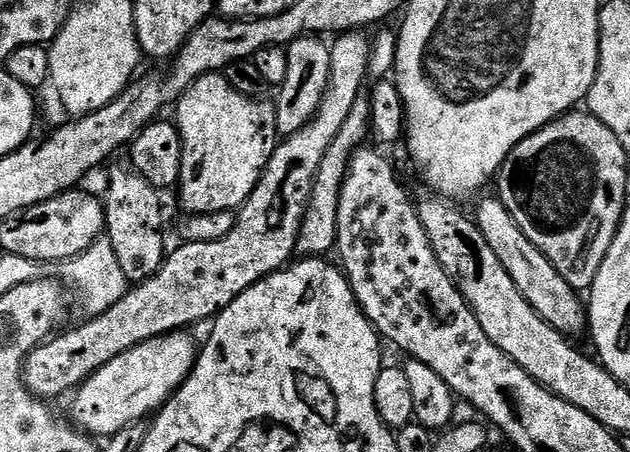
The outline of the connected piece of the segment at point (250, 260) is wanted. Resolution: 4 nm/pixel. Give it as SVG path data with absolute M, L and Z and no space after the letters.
M359 29L344 31L336 38L339 40L335 44L333 42L330 44L331 77L327 90L323 92L318 115L297 134L286 136L276 147L273 157L269 157L269 165L265 165L258 185L253 189L253 193L249 193L242 207L238 208L235 224L230 233L224 239L217 241L180 242L179 248L164 258L163 264L159 266L157 273L153 273L153 277L149 277L144 283L134 284L108 311L92 316L85 321L87 323L75 329L61 335L56 334L32 350L23 363L23 383L31 395L44 401L51 401L53 397L76 390L79 384L97 369L113 361L113 357L145 341L159 339L162 335L168 335L170 331L190 328L192 326L190 323L199 323L202 319L214 320L220 311L224 311L235 298L245 293L245 289L249 289L254 283L269 277L275 271L283 270L292 262L303 218L311 203L317 171L321 169L321 163L333 137L337 137L345 117L349 117L349 109L353 109L357 97L364 90L363 78L366 77L367 66L371 63L371 43L363 35L366 34Z

